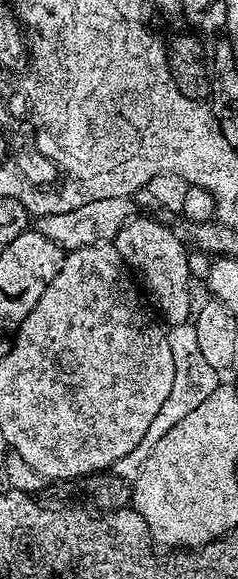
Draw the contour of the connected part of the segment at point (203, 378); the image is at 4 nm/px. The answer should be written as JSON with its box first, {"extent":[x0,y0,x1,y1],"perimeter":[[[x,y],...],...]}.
{"extent":[111,322,221,482],"perimeter":[[[188,322],[170,327],[167,336],[171,356],[174,357],[174,383],[171,386],[170,395],[167,396],[166,403],[159,408],[159,413],[152,420],[150,427],[147,428],[147,433],[143,436],[143,440],[127,456],[111,467],[112,473],[118,475],[126,482],[132,482],[137,478],[138,472],[140,472],[144,461],[151,454],[152,449],[163,440],[164,436],[167,436],[168,432],[171,432],[172,428],[175,428],[175,425],[179,424],[188,413],[199,408],[199,405],[203,404],[204,400],[207,400],[207,397],[215,392],[215,388],[221,385],[220,373],[204,359],[203,352],[200,351],[198,333],[195,332],[192,323]]]}

